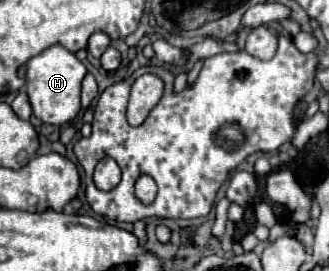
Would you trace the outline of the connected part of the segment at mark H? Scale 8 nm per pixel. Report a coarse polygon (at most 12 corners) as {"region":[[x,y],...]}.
{"region":[[62,45],[20,71],[34,115],[48,125],[80,111],[86,67]]}

